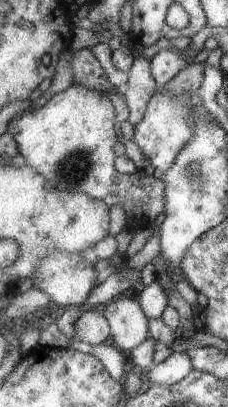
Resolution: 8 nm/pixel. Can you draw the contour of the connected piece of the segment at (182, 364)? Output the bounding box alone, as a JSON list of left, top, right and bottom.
[148,351,196,385]

